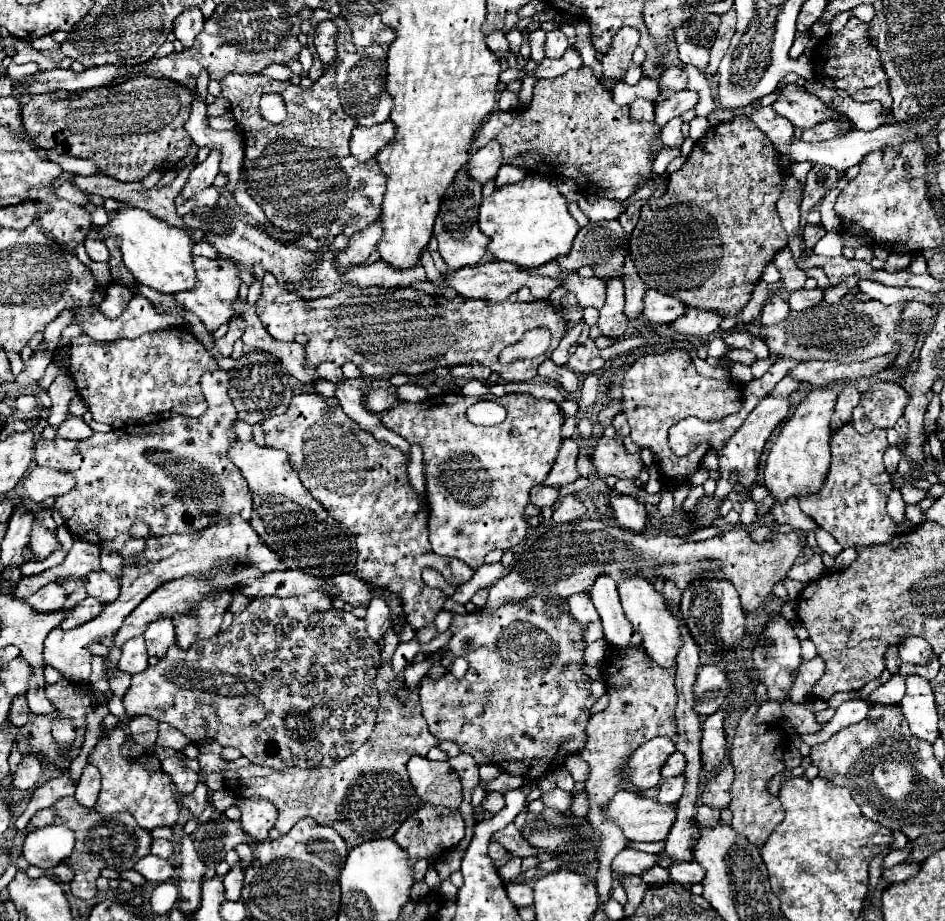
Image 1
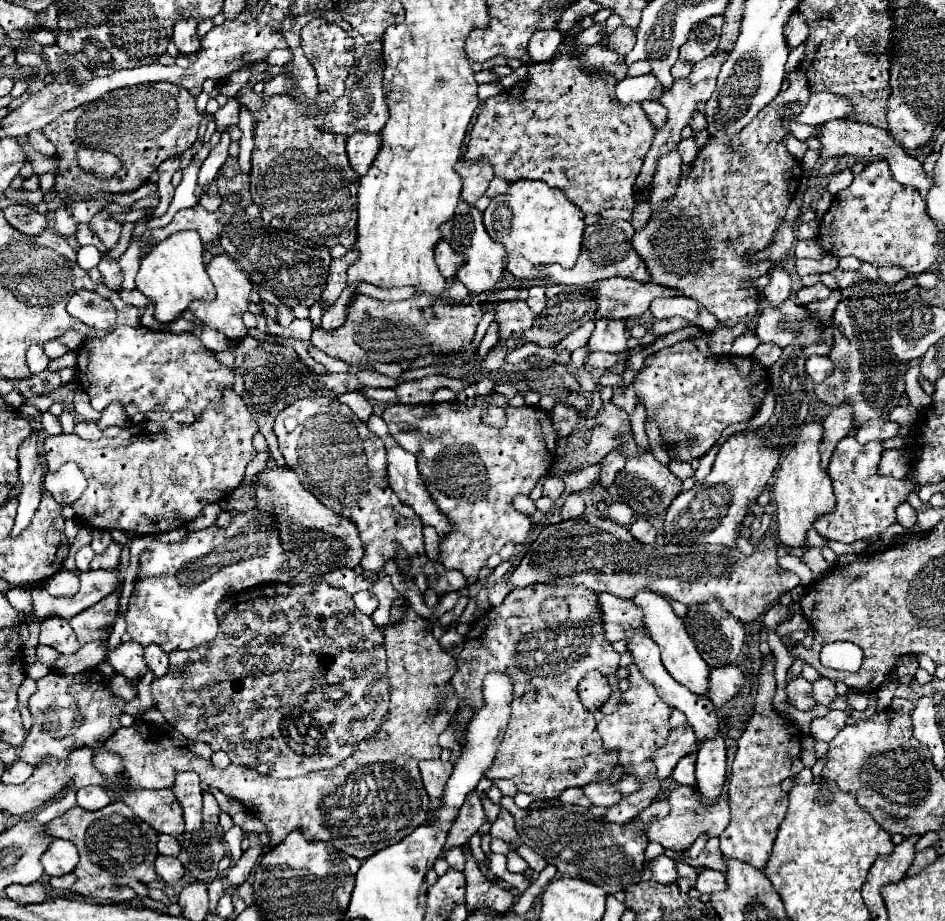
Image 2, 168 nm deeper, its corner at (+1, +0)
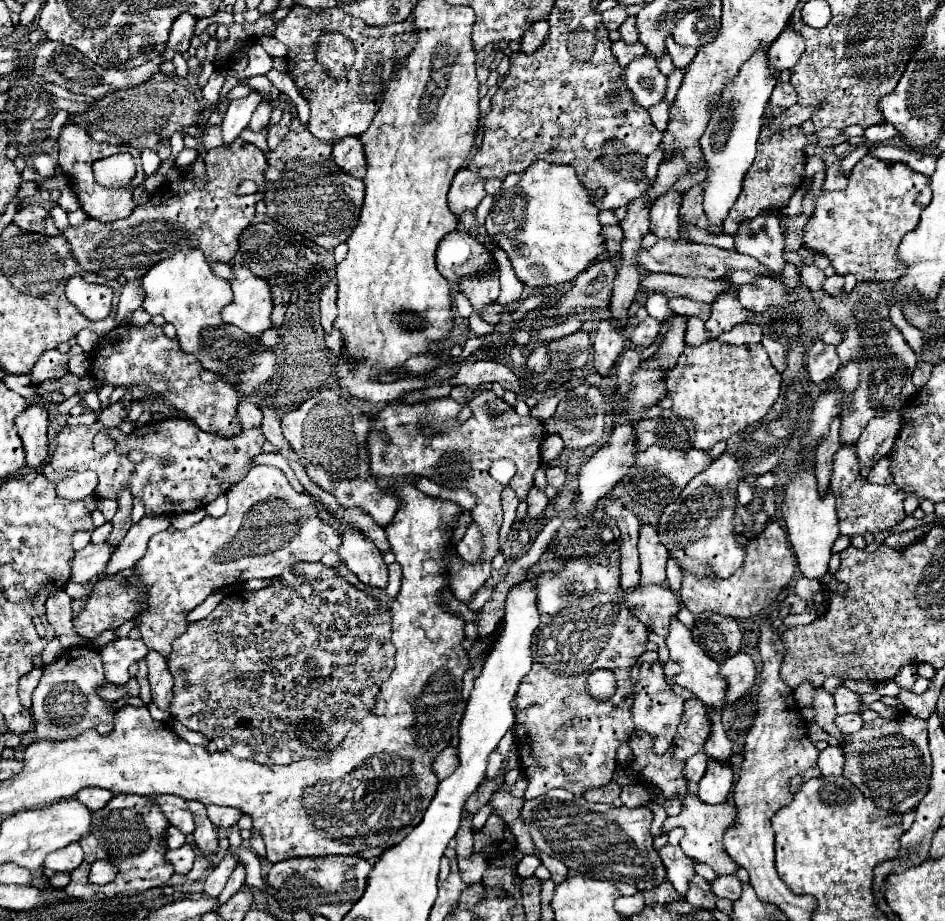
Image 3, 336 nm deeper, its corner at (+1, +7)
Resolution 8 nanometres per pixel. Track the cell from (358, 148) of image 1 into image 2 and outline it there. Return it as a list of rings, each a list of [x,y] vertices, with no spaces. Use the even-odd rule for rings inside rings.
[[[379,133],[349,135],[347,137],[347,155],[349,155],[351,167],[359,175],[365,175],[375,159],[375,155],[379,153],[379,147],[381,147],[381,135]]]

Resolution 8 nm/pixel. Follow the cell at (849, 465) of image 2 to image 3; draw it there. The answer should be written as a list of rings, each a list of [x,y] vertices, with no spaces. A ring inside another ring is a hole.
[[[841,446],[833,460],[833,476],[831,476],[831,490],[835,494],[837,504],[837,518],[839,518],[839,530],[845,536],[857,536],[857,534],[877,534],[891,530],[899,522],[905,520],[903,500],[905,492],[901,488],[891,486],[877,486],[869,484],[859,474],[859,460],[855,454],[855,446]]]

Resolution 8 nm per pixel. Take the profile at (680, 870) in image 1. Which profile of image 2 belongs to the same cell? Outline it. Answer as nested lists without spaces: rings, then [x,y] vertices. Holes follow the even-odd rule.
[[[703,869],[697,875],[695,881],[695,889],[701,893],[715,893],[715,891],[723,891],[725,889],[725,875],[721,871],[713,871],[713,869]]]

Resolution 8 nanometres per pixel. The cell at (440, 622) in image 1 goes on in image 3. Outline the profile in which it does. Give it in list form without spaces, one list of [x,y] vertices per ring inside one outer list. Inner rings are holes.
[[[505,486],[503,494],[501,494],[501,504],[503,504],[503,512],[505,512],[505,520],[503,520],[503,526],[501,526],[501,540],[505,540],[513,522],[515,522],[515,510],[517,510],[517,504],[519,504],[519,498],[515,496],[515,492],[509,486]]]

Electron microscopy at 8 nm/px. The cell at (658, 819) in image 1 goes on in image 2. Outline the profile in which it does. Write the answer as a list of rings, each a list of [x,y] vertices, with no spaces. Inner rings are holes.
[[[677,785],[669,793],[669,803],[671,803],[671,811],[669,811],[667,817],[653,819],[651,823],[643,825],[643,831],[645,831],[647,839],[653,841],[653,843],[659,843],[659,845],[663,845],[667,849],[687,851],[691,847],[691,843],[701,833],[707,833],[709,837],[717,837],[717,835],[723,833],[723,829],[729,823],[729,801],[725,797],[719,797],[715,801],[715,805],[703,805],[703,803],[699,803],[699,797],[697,797],[693,787]]]

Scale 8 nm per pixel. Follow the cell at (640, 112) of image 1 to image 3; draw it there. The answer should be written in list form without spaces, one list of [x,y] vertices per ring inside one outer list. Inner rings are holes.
[[[663,100],[661,104],[649,108],[649,114],[651,114],[651,120],[653,120],[655,128],[663,132],[667,128],[667,122],[669,122],[669,102]]]

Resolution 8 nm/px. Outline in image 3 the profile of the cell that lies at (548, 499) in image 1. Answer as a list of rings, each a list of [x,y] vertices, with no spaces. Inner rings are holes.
[[[551,466],[547,468],[547,480],[551,486],[555,486],[557,490],[565,486],[565,470],[561,466]]]

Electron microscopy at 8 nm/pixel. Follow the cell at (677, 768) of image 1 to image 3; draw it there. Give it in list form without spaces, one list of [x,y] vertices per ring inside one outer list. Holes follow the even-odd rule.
[[[703,752],[691,756],[683,768],[683,776],[689,780],[689,782],[699,782],[705,774],[705,768],[707,768],[707,756]]]

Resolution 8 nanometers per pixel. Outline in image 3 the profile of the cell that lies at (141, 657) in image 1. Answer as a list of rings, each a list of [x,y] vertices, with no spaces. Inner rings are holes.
[[[121,638],[101,648],[107,680],[113,684],[125,684],[131,678],[127,670],[129,664],[143,660],[147,652],[149,650],[143,644],[143,640],[131,640],[131,638]]]

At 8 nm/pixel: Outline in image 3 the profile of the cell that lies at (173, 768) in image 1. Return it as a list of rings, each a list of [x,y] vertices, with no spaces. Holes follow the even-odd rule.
[[[191,800],[187,804],[189,804],[189,810],[195,818],[193,840],[195,840],[197,848],[203,854],[215,854],[219,850],[219,836],[217,836],[217,830],[215,830],[215,826],[211,824],[211,820],[207,816],[207,808],[201,802],[195,802],[195,800]]]

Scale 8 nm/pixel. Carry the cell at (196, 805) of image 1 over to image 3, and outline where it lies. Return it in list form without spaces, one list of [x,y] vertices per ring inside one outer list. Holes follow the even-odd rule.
[[[207,806],[207,812],[209,812],[211,822],[217,828],[231,828],[243,816],[239,808],[227,808],[227,806]]]

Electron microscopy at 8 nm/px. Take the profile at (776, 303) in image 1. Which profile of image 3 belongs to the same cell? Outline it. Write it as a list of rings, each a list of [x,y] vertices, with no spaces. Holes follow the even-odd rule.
[[[761,212],[755,220],[747,220],[733,234],[735,250],[757,258],[771,272],[779,274],[785,266],[783,260],[783,232],[775,212]]]

